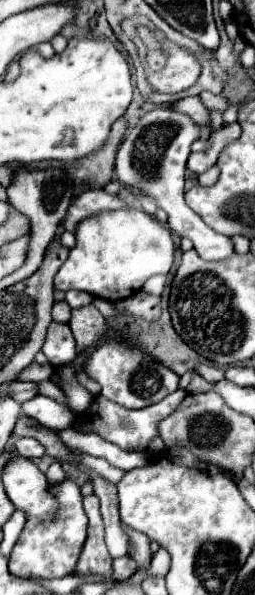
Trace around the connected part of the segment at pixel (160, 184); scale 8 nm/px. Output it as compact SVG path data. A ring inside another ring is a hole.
M169 106L155 108L147 112L139 124L131 130L117 152L115 178L125 186L135 186L143 190L159 208L169 214L169 228L193 242L193 248L203 260L225 260L233 252L233 242L229 236L211 230L183 200L185 184L185 162L191 154L191 144L201 136L201 126L193 122L187 114L177 112Z

